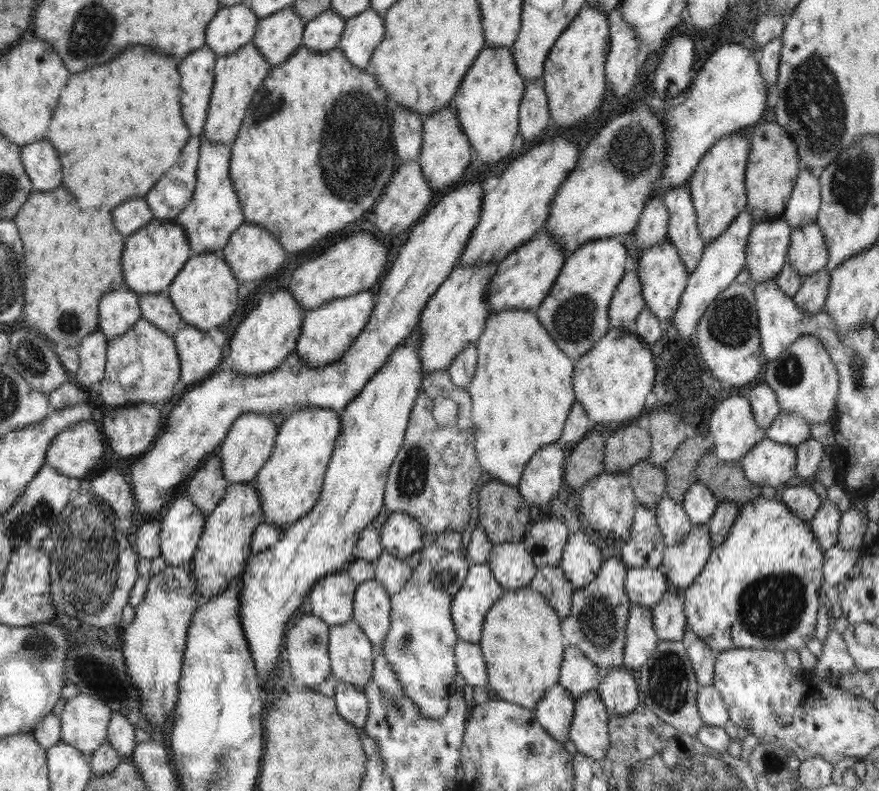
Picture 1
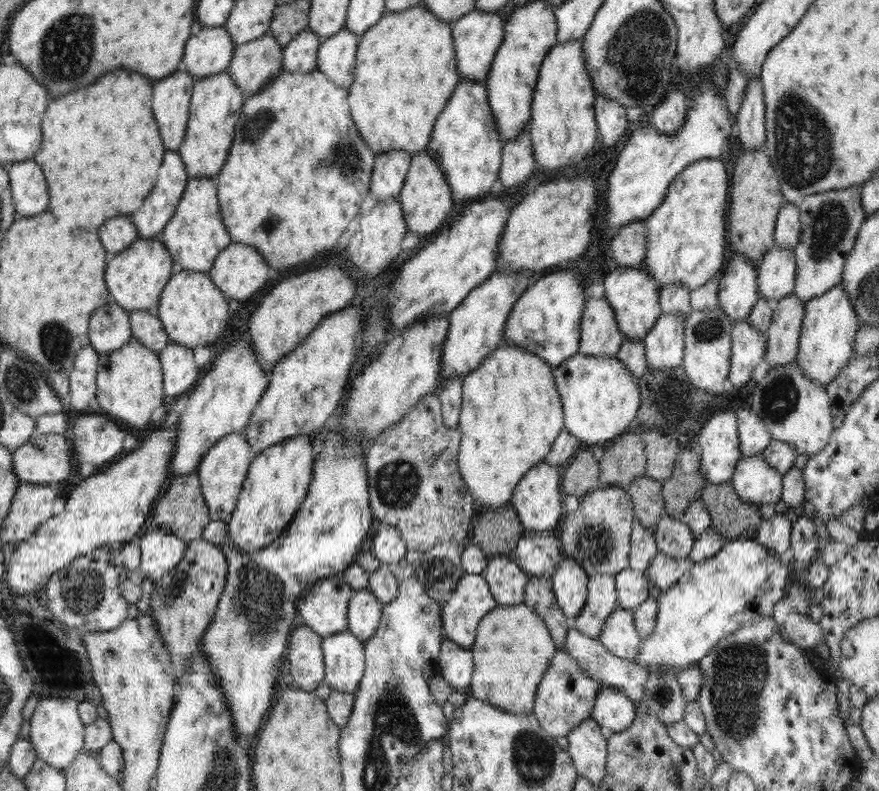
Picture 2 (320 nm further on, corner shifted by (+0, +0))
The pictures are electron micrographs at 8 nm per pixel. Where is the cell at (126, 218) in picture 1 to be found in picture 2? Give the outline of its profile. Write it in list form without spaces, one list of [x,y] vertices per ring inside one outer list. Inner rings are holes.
[[[118,216],[102,224],[98,228],[98,236],[109,256],[115,256],[126,250],[139,238],[135,224],[126,216]]]

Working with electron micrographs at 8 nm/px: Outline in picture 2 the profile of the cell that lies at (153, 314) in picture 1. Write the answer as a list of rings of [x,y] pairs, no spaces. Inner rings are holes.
[[[134,310],[129,312],[132,338],[139,341],[156,355],[171,343],[168,332],[158,317],[152,316],[148,310]]]

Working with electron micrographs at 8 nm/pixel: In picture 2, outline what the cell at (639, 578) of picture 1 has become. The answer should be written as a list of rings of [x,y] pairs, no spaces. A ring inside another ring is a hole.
[[[629,566],[615,574],[615,587],[620,608],[633,610],[648,598],[647,575]]]

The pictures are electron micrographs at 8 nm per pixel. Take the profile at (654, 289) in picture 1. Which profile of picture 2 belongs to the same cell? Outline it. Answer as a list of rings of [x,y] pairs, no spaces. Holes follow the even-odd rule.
[[[643,265],[641,268],[619,266],[605,277],[604,286],[604,294],[616,314],[616,323],[618,323],[620,333],[628,339],[643,341],[656,324],[656,320],[663,314],[659,303],[661,289],[653,276],[648,274]]]

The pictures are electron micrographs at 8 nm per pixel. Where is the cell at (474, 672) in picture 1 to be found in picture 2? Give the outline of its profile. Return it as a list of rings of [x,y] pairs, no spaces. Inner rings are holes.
[[[450,639],[442,641],[437,660],[438,673],[448,682],[452,690],[469,694],[474,672],[473,651],[463,649]]]

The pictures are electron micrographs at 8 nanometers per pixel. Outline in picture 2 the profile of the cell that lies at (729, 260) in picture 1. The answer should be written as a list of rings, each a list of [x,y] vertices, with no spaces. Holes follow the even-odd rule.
[[[662,314],[643,339],[648,366],[654,370],[676,368],[684,358],[684,314]]]

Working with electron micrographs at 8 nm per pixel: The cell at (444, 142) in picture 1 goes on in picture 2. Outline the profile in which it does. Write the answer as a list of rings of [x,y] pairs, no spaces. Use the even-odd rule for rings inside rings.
[[[427,150],[413,154],[402,192],[397,196],[397,199],[402,205],[407,230],[416,232],[420,238],[438,231],[455,203],[444,171],[440,168],[439,160],[435,156],[427,154]]]

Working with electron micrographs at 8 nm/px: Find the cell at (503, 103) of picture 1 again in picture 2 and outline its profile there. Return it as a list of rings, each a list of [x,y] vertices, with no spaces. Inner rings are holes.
[[[464,79],[458,83],[446,107],[436,117],[431,139],[425,150],[439,160],[454,201],[463,200],[466,204],[497,191],[503,141],[488,105],[484,82]]]

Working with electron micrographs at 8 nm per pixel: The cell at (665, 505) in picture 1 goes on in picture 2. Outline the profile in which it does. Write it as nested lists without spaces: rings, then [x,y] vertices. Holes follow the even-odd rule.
[[[664,513],[653,531],[659,552],[674,558],[686,558],[691,553],[695,536],[688,525]]]

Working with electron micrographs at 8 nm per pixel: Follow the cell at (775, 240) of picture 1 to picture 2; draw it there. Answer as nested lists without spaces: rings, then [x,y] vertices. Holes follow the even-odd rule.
[[[738,254],[730,258],[718,282],[718,308],[735,324],[748,318],[760,298],[757,265]]]

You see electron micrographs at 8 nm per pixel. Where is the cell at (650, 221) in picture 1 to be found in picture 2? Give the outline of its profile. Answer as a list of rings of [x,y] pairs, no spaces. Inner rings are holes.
[[[645,219],[633,220],[617,228],[610,244],[616,264],[626,268],[642,267],[646,256],[647,232]]]

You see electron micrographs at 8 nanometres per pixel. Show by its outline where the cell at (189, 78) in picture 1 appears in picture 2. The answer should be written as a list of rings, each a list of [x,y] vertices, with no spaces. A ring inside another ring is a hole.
[[[183,68],[153,83],[152,112],[166,151],[177,151],[184,140],[195,77]]]

